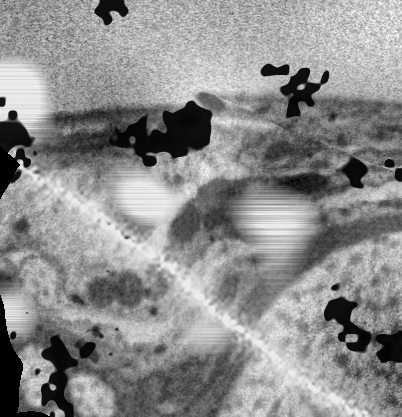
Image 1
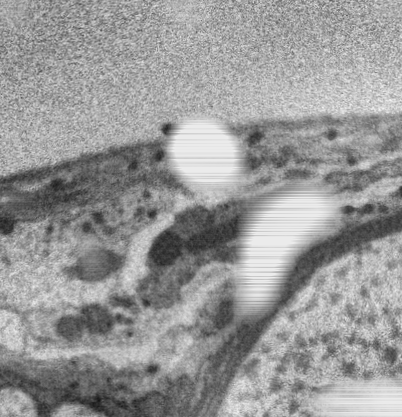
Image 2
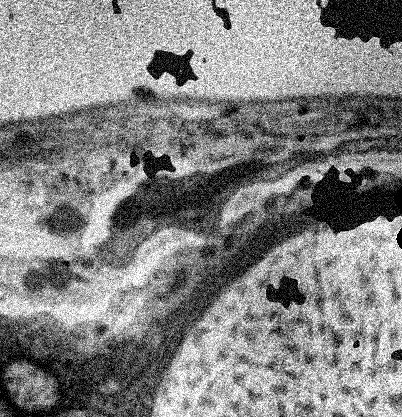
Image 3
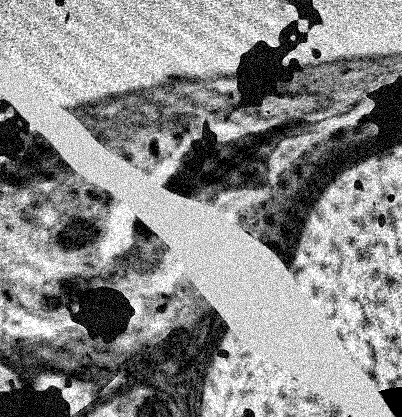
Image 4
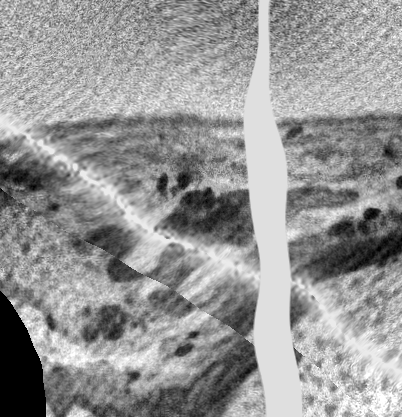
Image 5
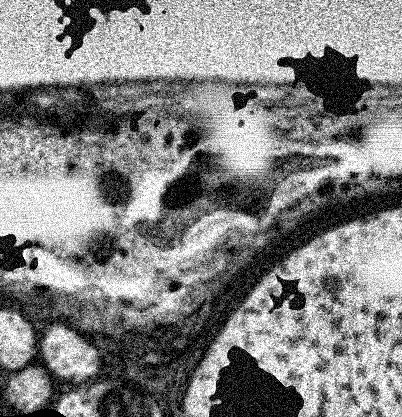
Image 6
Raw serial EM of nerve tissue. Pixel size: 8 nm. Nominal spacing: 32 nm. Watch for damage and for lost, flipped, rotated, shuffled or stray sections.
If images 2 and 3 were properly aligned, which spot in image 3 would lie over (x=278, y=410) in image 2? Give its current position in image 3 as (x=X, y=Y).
(x=222, y=381)

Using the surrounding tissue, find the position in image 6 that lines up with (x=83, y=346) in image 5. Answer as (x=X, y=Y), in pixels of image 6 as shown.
(x=70, y=268)

